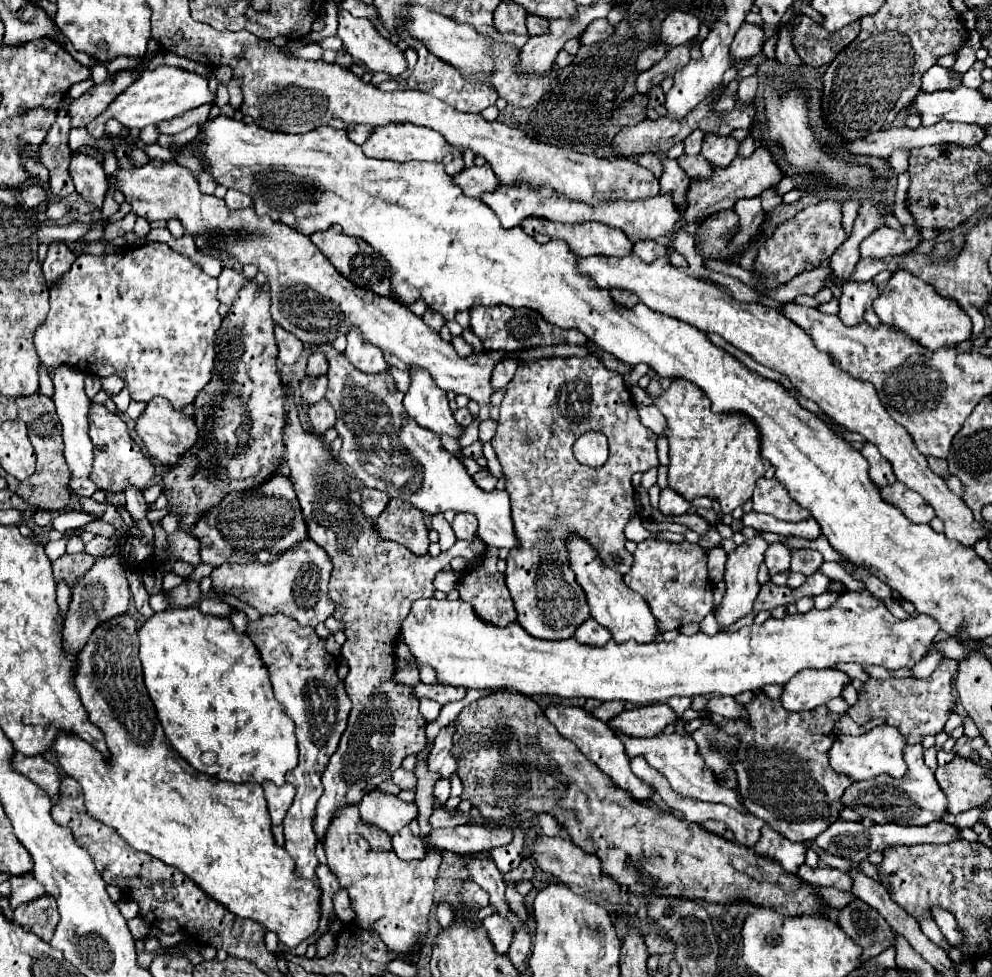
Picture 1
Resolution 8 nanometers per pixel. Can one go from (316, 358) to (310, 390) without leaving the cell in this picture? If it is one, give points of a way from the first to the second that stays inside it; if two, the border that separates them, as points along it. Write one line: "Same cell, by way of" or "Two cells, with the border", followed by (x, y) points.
Two cells, with the border (307, 376), (309, 376), (310, 378), (317, 378), (318, 376), (327, 374)

